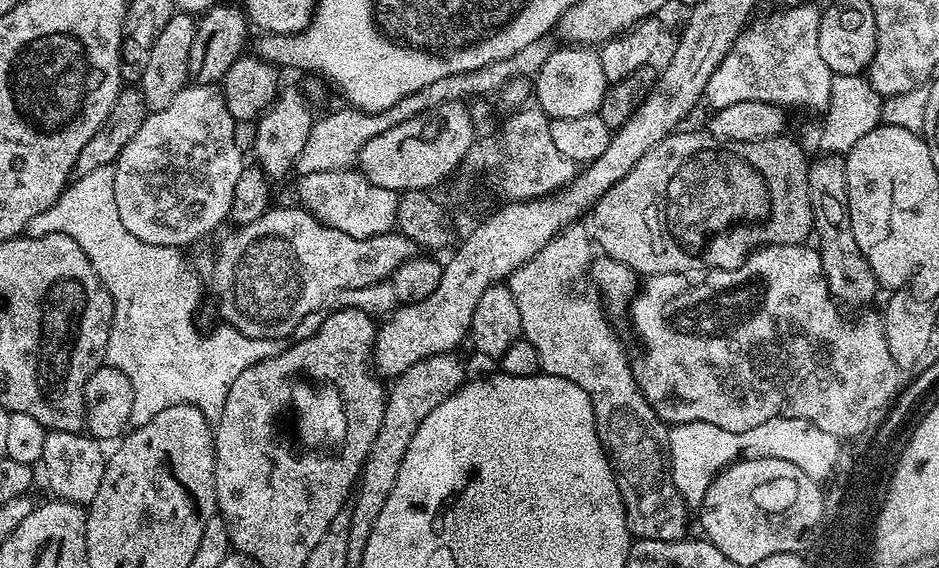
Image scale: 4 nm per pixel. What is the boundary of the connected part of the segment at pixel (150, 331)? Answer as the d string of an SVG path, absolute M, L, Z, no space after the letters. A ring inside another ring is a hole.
M101 166L90 174L75 177L54 202L54 206L50 206L50 210L42 210L42 214L30 218L30 222L32 228L40 228L44 235L57 232L74 238L74 242L82 246L82 254L90 258L90 266L94 266L98 278L110 294L112 329L106 360L111 367L122 370L122 374L130 378L130 386L134 386L134 410L130 410L128 419L132 428L150 422L154 414L175 404L189 404L202 410L209 422L220 420L222 406L226 406L226 394L230 394L234 378L238 378L242 370L254 366L259 360L265 360L282 351L279 340L255 340L227 326L219 326L209 336L203 336L196 329L192 315L196 312L196 287L199 284L201 287L201 277L199 280L180 261L181 249L150 246L134 238L134 234L130 234L130 230L122 226L122 218L118 215L118 206L114 202L113 166Z

